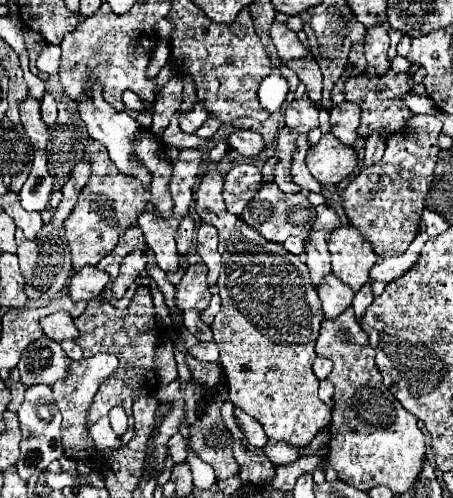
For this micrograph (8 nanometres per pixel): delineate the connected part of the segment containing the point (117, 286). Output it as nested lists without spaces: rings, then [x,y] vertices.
[[[134,250],[134,252],[130,252],[130,254],[122,260],[122,264],[120,264],[120,274],[118,274],[118,278],[112,282],[112,292],[114,292],[116,298],[122,298],[122,296],[124,296],[124,292],[128,290],[128,286],[144,272],[146,264],[148,264],[148,258],[146,258],[146,254],[144,254],[142,250]]]

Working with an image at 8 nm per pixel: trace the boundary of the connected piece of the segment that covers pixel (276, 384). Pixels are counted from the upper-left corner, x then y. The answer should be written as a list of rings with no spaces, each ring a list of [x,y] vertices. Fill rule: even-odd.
[[[212,166],[200,178],[196,192],[196,212],[204,222],[218,228],[220,238],[224,268],[218,278],[218,290],[222,298],[222,310],[210,328],[220,348],[220,366],[228,380],[230,400],[236,408],[242,408],[250,416],[258,418],[272,442],[286,440],[296,446],[306,446],[322,428],[330,424],[330,406],[318,398],[320,380],[312,372],[312,362],[316,358],[314,344],[324,320],[318,292],[312,288],[308,266],[296,254],[290,254],[282,244],[264,240],[254,228],[244,224],[242,218],[226,210],[222,200],[222,186],[222,174]]]

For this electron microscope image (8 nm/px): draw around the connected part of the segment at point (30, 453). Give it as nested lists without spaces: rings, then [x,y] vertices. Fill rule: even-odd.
[[[32,386],[26,388],[26,398],[22,406],[18,408],[18,418],[20,418],[20,430],[22,430],[22,442],[20,442],[20,460],[16,464],[18,474],[22,480],[30,480],[34,474],[44,472],[52,460],[58,460],[62,452],[60,444],[60,410],[54,404],[52,390],[48,386]]]

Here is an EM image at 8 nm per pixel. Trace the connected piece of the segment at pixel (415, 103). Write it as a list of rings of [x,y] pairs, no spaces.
[[[414,92],[406,94],[404,96],[406,100],[406,106],[412,110],[412,112],[420,112],[420,114],[436,114],[436,106],[432,104],[432,100],[428,96],[418,96]]]

